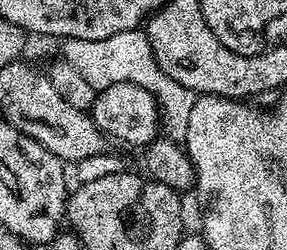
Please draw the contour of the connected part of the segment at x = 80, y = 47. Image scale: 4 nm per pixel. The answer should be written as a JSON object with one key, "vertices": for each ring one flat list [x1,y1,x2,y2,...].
{"vertices":[[144,31,120,32,102,40,66,39,64,44,64,59,68,60,71,66,75,66,75,70,79,70,79,74,83,74,83,78,87,78,87,82,91,82,93,88,100,90,107,86,115,86,115,82,131,82,135,86,151,90,163,109,167,128,169,124,168,135,178,142,184,141,191,118,191,108,199,102,198,93,180,85,160,68,152,52,151,42]]}

